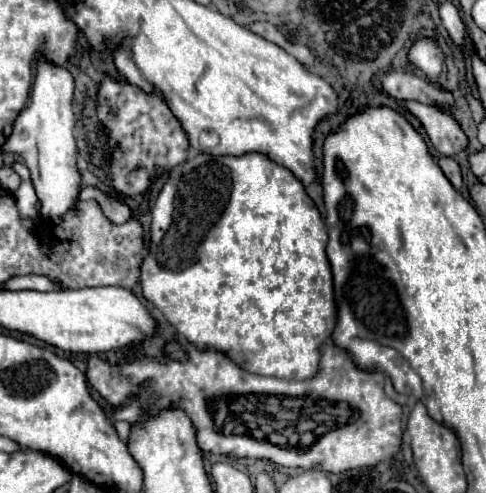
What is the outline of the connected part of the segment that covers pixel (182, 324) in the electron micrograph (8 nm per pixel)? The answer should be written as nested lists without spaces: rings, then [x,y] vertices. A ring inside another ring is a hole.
[[[207,153],[195,155],[187,159],[183,165],[175,167],[163,189],[157,195],[153,207],[153,221],[151,221],[151,241],[149,241],[149,255],[141,265],[141,287],[143,295],[163,313],[163,317],[177,329],[177,335],[193,343],[195,347],[205,347],[207,351],[221,351],[229,355],[229,359],[237,359],[245,371],[253,371],[257,375],[273,375],[279,379],[309,379],[309,375],[317,375],[317,347],[329,341],[335,325],[337,325],[337,307],[333,299],[333,277],[331,267],[325,255],[329,235],[325,223],[305,193],[303,183],[285,167],[275,165],[261,153],[247,153],[241,157],[213,157]]]

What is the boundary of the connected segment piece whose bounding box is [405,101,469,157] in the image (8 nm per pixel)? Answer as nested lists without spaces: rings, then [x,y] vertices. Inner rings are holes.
[[[407,101],[405,105],[423,125],[425,133],[429,135],[433,147],[447,157],[453,157],[467,149],[469,137],[461,129],[459,121],[453,119],[453,115],[445,115],[437,107],[419,103],[419,101]]]

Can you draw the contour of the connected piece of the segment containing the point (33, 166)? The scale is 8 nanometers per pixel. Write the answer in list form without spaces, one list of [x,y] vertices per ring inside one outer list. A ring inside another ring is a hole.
[[[51,63],[37,65],[37,73],[31,85],[31,103],[13,123],[13,133],[1,147],[3,153],[19,153],[25,165],[31,169],[37,197],[41,199],[41,215],[51,223],[59,223],[61,217],[75,207],[79,197],[79,171],[75,167],[75,139],[73,139],[73,77],[67,69]]]

